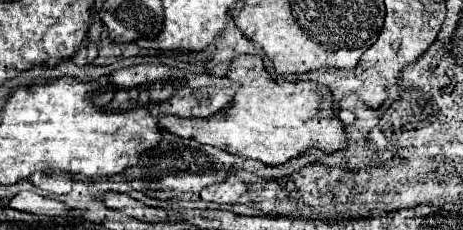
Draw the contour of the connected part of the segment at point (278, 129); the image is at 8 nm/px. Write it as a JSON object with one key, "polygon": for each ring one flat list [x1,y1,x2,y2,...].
{"polygon":[[240,55,230,61,228,79,238,81,242,87,230,107,220,111,220,115,214,115,212,119,174,119,172,115,166,115,160,119,162,127,178,137,256,159,264,165,282,165,306,155,310,149,320,149,330,155,348,147,344,123,338,117,332,91,326,85,314,81,278,83,270,77,258,55]]}

